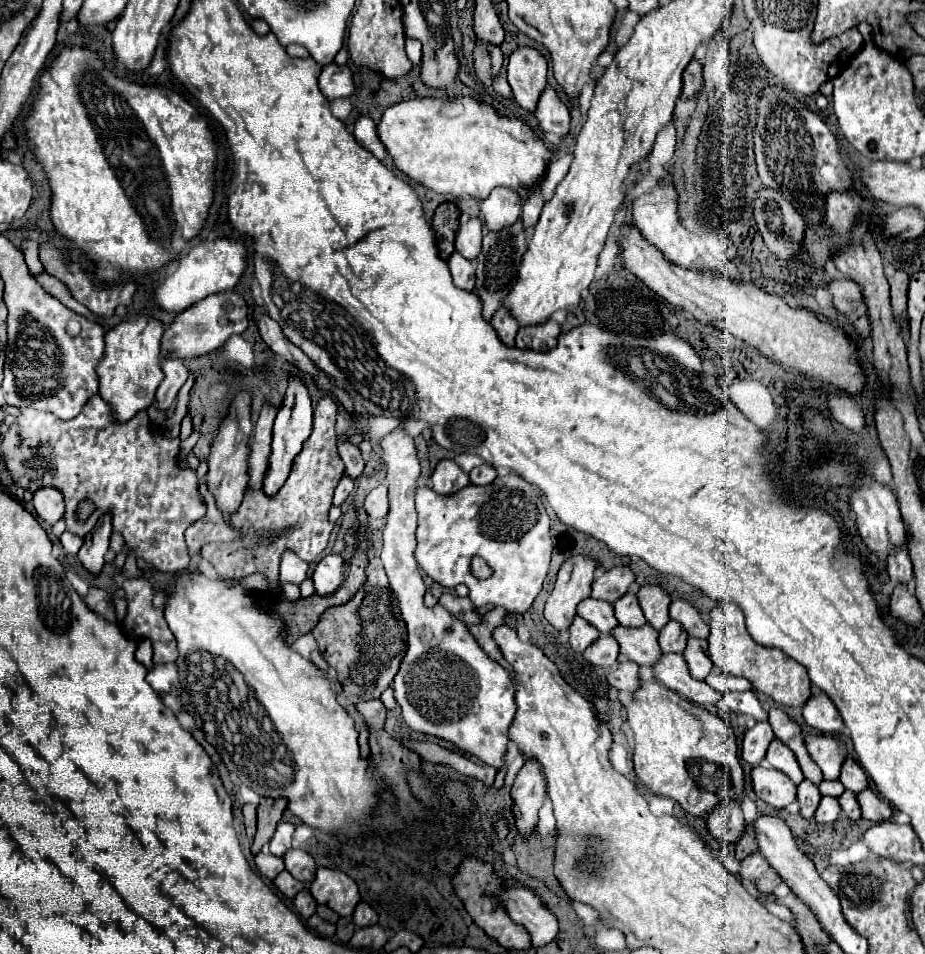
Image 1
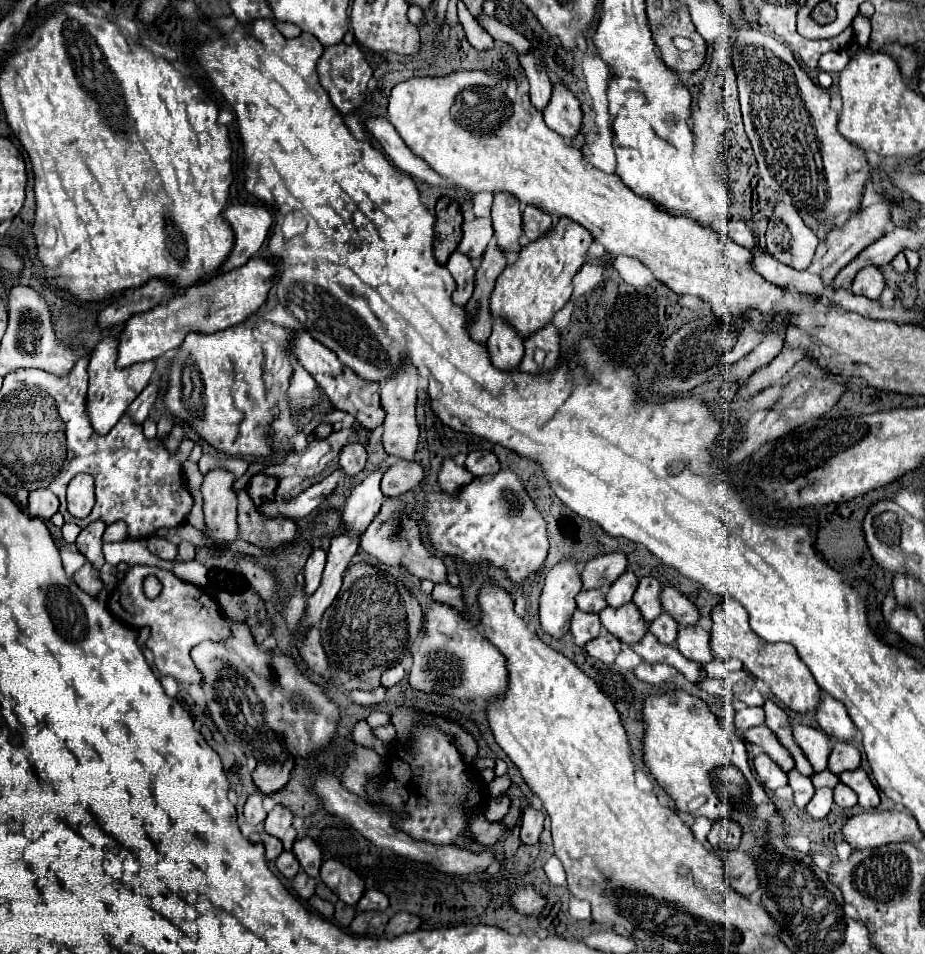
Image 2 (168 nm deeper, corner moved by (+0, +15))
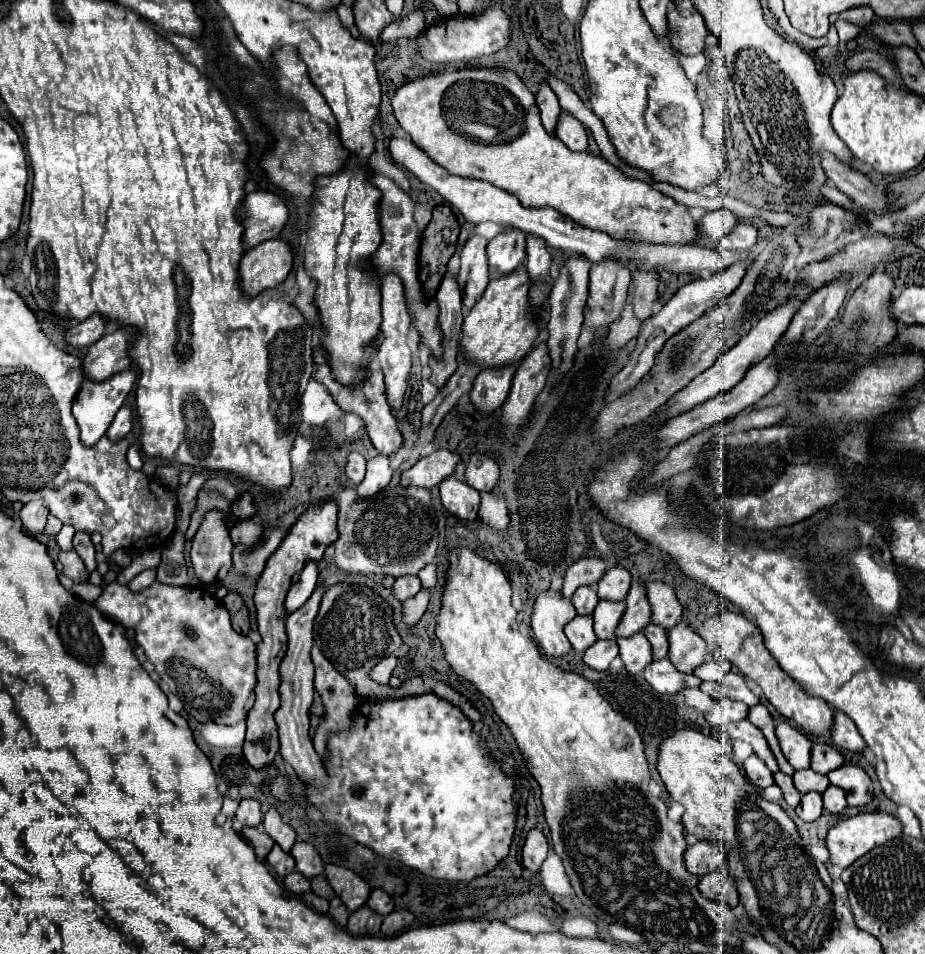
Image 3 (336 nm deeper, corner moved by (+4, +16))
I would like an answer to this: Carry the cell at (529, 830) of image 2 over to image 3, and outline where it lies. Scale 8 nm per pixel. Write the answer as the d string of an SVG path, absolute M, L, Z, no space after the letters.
M536 826L528 832L526 842L522 846L522 864L530 872L538 872L542 862L546 860L546 854L548 854L548 840L544 838L542 830Z

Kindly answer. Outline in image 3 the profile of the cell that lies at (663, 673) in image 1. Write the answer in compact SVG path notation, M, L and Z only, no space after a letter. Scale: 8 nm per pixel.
M642 632L628 638L616 638L616 642L620 646L620 656L626 664L626 670L632 676L640 674L652 662L652 648Z

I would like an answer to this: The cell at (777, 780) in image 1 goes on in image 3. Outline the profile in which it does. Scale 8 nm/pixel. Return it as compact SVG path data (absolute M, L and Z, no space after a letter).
M752 754L746 762L744 762L744 770L748 780L756 786L756 788L766 788L774 784L774 776L772 772L768 772L768 766L764 764L764 760L760 760L756 754Z

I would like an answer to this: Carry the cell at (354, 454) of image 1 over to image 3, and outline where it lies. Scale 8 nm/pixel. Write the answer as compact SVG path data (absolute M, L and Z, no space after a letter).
M350 452L348 462L346 462L346 476L354 484L358 484L358 482L362 482L364 472L366 472L366 458L362 454L358 454L358 452Z

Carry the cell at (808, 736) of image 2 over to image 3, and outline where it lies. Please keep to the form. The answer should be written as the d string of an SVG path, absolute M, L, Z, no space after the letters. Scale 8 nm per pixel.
M780 722L776 726L776 736L780 740L780 748L788 762L796 770L810 768L810 756L812 756L812 740L800 732L798 728L790 726L788 722Z

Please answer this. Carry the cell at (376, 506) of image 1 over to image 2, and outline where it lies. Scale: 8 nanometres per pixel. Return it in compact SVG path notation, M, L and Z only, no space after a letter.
M398 459L382 477L382 493L386 497L398 497L416 485L420 485L424 479L424 469L416 461L404 461Z

